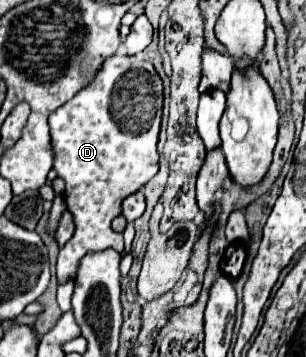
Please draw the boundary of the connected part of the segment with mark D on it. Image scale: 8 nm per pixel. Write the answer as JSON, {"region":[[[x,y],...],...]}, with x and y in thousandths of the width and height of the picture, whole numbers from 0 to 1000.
{"region":[[[366,154],[333,182],[327,210],[314,210],[301,238],[268,249],[248,272],[216,283],[163,322],[163,373],[183,429],[176,473],[190,496],[216,507],[209,563],[222,569],[222,591],[242,608],[242,658],[196,697],[190,714],[190,742],[183,742],[190,798],[248,782],[255,737],[281,709],[353,697],[359,681],[346,681],[346,669],[399,669],[392,653],[373,653],[359,641],[366,613],[399,597],[399,563],[418,546],[458,535],[516,485],[523,434],[510,423],[510,406],[516,406],[516,373],[529,339],[529,283],[536,283],[529,221],[490,171],[458,160],[418,160],[418,154],[412,160]]]}

